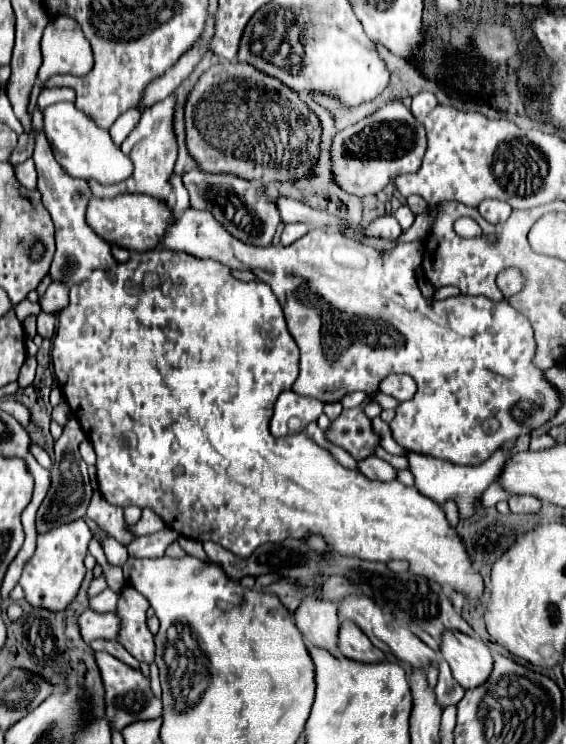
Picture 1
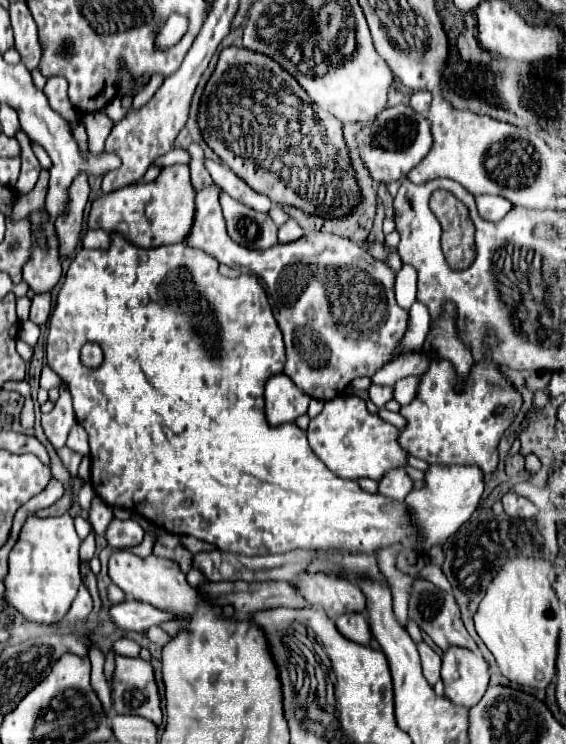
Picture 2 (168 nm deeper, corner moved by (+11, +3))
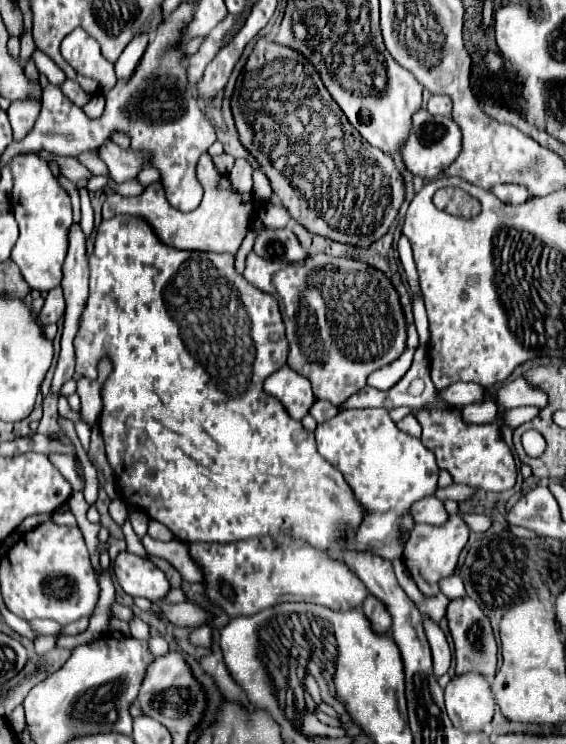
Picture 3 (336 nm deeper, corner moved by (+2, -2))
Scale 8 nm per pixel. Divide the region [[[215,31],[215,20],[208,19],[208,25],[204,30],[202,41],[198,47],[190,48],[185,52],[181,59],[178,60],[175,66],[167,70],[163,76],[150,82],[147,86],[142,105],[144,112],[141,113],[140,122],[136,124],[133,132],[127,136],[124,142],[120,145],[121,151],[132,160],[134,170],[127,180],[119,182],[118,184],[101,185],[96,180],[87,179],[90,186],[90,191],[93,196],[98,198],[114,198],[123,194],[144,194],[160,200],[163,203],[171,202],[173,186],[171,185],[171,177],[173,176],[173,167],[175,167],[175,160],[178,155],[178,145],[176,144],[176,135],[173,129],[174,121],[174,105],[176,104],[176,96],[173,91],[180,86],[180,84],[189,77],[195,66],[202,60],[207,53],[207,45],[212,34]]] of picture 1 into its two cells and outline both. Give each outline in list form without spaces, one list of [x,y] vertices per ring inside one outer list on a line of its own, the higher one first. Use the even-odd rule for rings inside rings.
[[[213,18],[208,19],[208,25],[204,30],[202,41],[198,47],[190,48],[188,52],[185,52],[181,59],[178,60],[175,66],[167,70],[163,76],[150,82],[147,86],[142,105],[144,109],[150,108],[153,104],[161,102],[173,95],[173,91],[180,86],[180,84],[189,77],[195,66],[202,60],[207,53],[207,45],[212,34],[215,31],[215,20]]]
[[[173,94],[165,98],[165,100],[153,104],[150,108],[144,109],[144,112],[141,113],[139,124],[136,124],[133,132],[120,145],[121,151],[132,160],[134,165],[133,173],[127,177],[127,180],[111,186],[101,185],[96,180],[92,180],[92,178],[87,179],[86,181],[93,196],[114,198],[123,194],[144,194],[163,203],[171,202],[173,192],[171,177],[173,176],[175,160],[178,157],[178,145],[176,144],[176,135],[173,129],[175,101],[176,96]]]

